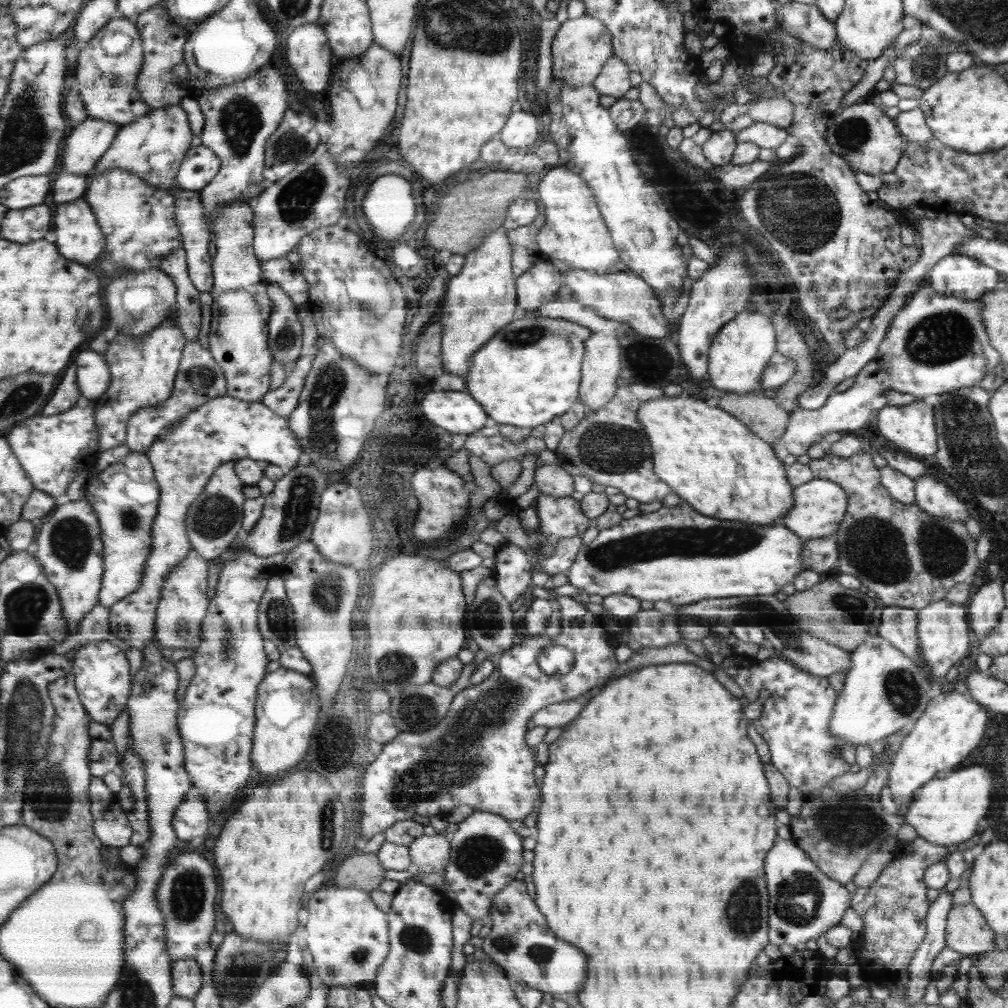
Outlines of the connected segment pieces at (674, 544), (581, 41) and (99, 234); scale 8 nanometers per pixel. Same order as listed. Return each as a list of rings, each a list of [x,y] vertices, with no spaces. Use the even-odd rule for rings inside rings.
[[[682,500],[678,506],[663,505],[658,511],[622,519],[620,524],[601,530],[591,543],[582,546],[566,575],[570,583],[589,595],[609,597],[611,594],[627,594],[653,603],[668,600],[676,606],[705,598],[775,595],[781,592],[782,586],[793,582],[798,573],[808,570],[801,560],[804,541],[778,522],[766,526],[710,518],[710,515],[703,515]]]
[[[584,14],[580,18],[568,19],[562,23],[551,43],[552,76],[555,80],[568,82],[569,86],[586,86],[596,80],[604,68],[606,61],[612,57],[612,37],[604,23],[593,15]]]
[[[85,196],[57,208],[54,227],[62,254],[76,262],[90,262],[102,254],[106,246],[104,233]]]

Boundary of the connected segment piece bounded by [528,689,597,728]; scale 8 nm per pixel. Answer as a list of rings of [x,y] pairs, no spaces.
[[[597,689],[583,694],[581,697],[547,706],[534,714],[528,728],[536,728],[537,726],[545,726],[546,728],[563,727],[576,718],[576,715],[581,711],[581,708],[584,708],[595,691]]]

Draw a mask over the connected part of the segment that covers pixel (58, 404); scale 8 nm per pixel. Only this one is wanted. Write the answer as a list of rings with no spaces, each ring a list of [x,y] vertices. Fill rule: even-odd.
[[[71,363],[70,366],[67,366],[66,373],[63,376],[59,387],[51,397],[45,411],[41,414],[45,416],[60,415],[76,405],[80,395],[77,385],[76,371],[76,364]]]

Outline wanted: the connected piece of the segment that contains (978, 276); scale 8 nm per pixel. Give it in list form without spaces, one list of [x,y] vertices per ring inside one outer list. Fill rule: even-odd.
[[[964,254],[941,258],[928,271],[927,285],[939,295],[966,300],[980,299],[1002,284],[1000,272]]]

